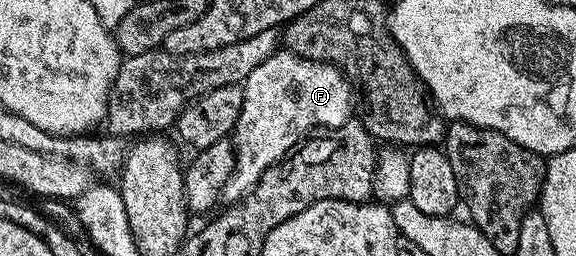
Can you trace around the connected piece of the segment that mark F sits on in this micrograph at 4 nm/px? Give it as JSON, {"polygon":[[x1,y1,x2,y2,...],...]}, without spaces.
{"polygon":[[285,48,268,56,241,83,244,104,232,135,234,171,222,187,221,197,230,204,240,201,268,168,287,157,317,126,337,128,351,121,349,85,346,75,329,62,301,58]]}

